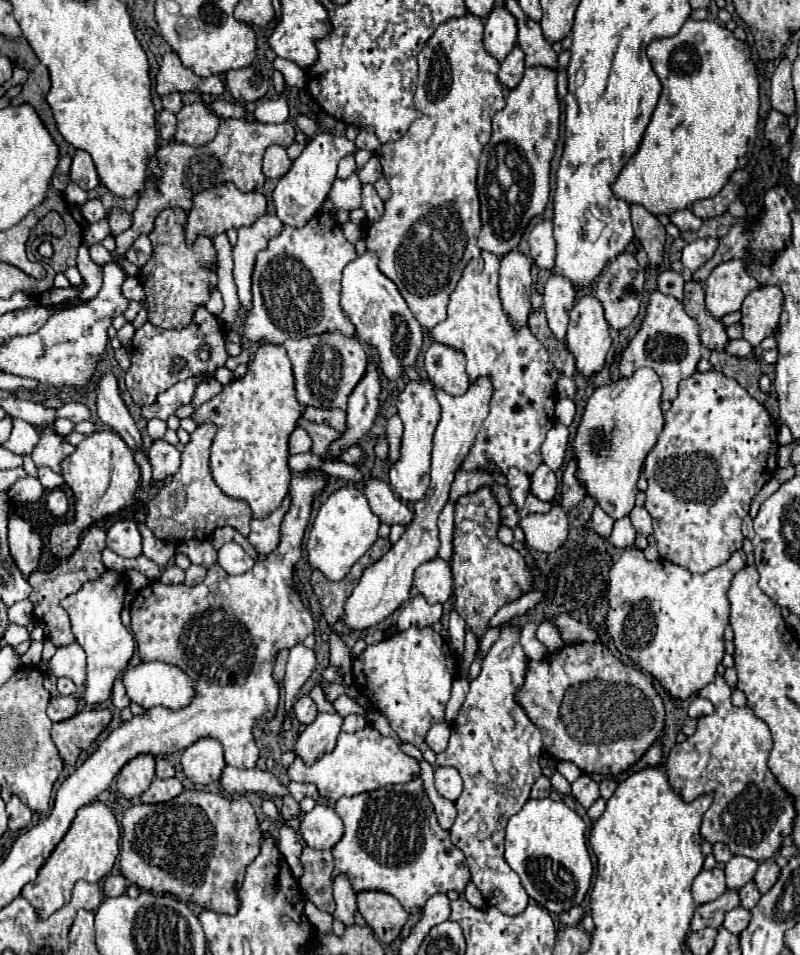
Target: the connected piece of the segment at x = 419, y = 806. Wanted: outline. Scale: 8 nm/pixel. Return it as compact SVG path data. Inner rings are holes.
M419 776L407 784L383 786L351 798L339 798L335 802L335 812L345 824L345 834L333 848L333 858L335 858L333 878L345 874L357 894L365 890L387 892L395 896L409 914L421 914L425 902L433 894L447 894L449 890L455 890L459 894L465 892L465 886L471 880L465 854L451 844L449 832L439 826L437 816L433 812L433 804L425 794L423 780Z

